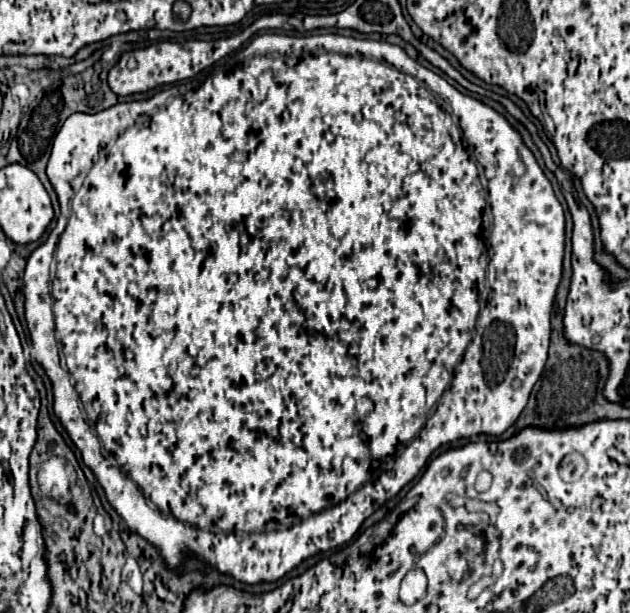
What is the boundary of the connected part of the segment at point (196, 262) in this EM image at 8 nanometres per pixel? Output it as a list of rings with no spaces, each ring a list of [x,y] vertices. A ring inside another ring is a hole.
[[[259,35],[255,37],[237,57],[237,63],[225,65],[219,73],[213,77],[195,83],[195,81],[181,81],[169,89],[163,89],[155,93],[151,99],[141,101],[129,101],[129,103],[117,103],[105,111],[99,113],[73,113],[67,117],[63,127],[59,129],[53,149],[51,149],[49,163],[47,163],[47,177],[59,197],[61,203],[61,217],[67,217],[67,225],[59,231],[51,231],[47,241],[39,245],[27,259],[25,267],[25,319],[29,333],[31,333],[31,345],[35,359],[43,365],[45,373],[49,375],[53,383],[53,411],[67,429],[71,441],[81,451],[83,463],[93,471],[97,481],[101,483],[107,501],[111,507],[125,519],[127,527],[141,537],[145,537],[151,545],[159,547],[163,559],[171,563],[171,567],[179,567],[181,563],[181,551],[189,549],[195,555],[203,557],[207,563],[215,565],[221,573],[229,573],[233,579],[243,583],[259,583],[259,581],[277,581],[285,573],[289,573],[293,567],[297,567],[303,559],[319,553],[329,551],[335,547],[341,547],[353,539],[353,535],[359,531],[361,523],[387,499],[395,497],[407,483],[411,483],[419,471],[425,467],[429,455],[441,447],[443,443],[451,443],[459,437],[471,437],[471,435],[501,435],[505,429],[509,429],[519,413],[525,409],[531,389],[537,383],[539,375],[543,373],[545,361],[547,361],[547,349],[549,349],[549,335],[551,335],[551,309],[553,301],[561,283],[563,273],[563,257],[565,257],[565,211],[559,203],[559,199],[553,193],[553,187],[549,179],[545,177],[543,169],[535,161],[533,153],[523,143],[523,137],[519,131],[493,107],[481,103],[479,99],[473,99],[461,91],[457,91],[453,85],[449,85],[441,75],[433,73],[431,69],[419,65],[415,59],[411,59],[401,47],[391,45],[386,41],[371,39],[355,39],[355,37],[343,37],[343,35],[303,35],[303,37],[289,37],[289,35]],[[477,163],[483,167],[483,173],[487,177],[487,203],[473,203],[475,195],[475,183],[479,179]],[[377,229],[383,229],[383,235],[377,237]],[[55,261],[55,275],[51,279],[51,263]],[[57,345],[63,345],[63,353],[67,359],[67,369],[63,371],[59,365],[59,349]]]

